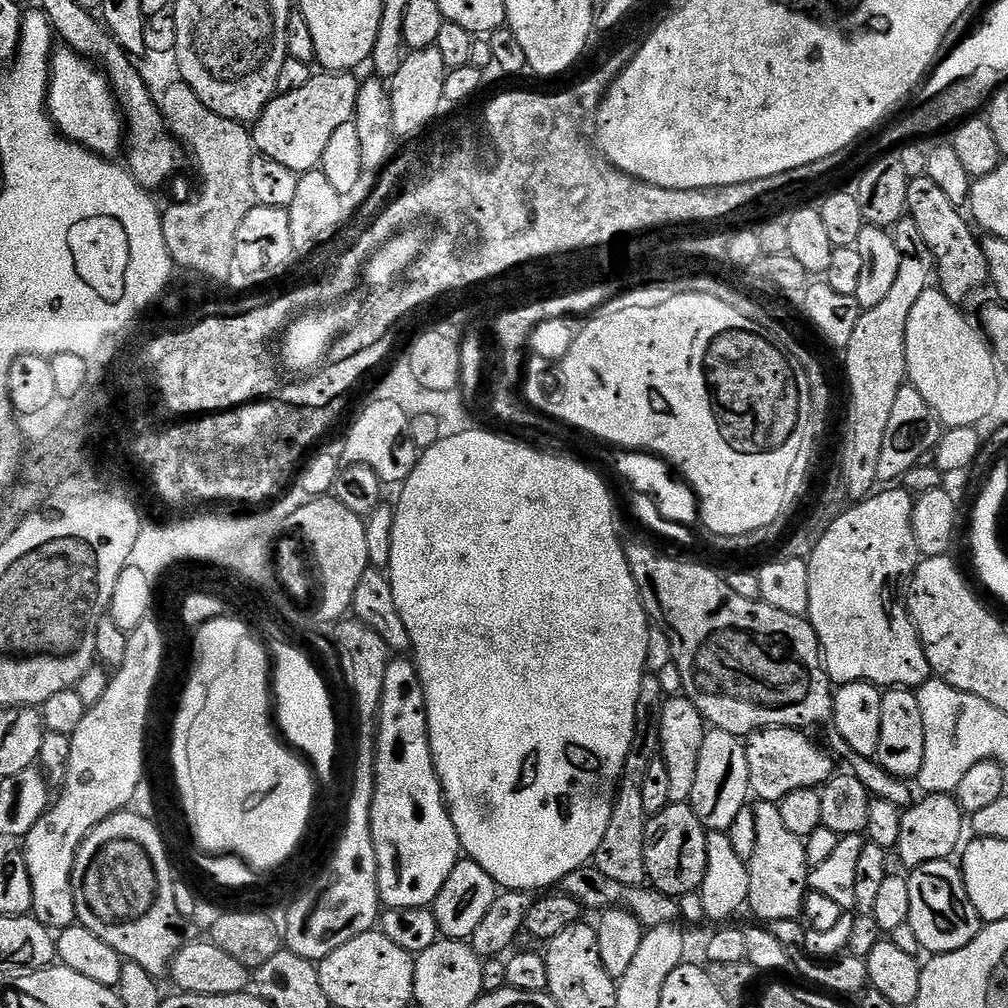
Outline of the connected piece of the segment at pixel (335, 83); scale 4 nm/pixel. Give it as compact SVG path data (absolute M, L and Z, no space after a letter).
M352 72L314 74L302 90L273 96L251 125L253 149L298 174L317 171L322 154L326 154L326 146L330 137L338 131L338 126L353 123L361 86L361 81L354 77Z

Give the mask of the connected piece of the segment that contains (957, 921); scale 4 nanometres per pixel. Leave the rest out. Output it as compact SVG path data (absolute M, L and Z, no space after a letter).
M951 859L938 862L926 862L921 868L911 869L907 873L910 886L910 914L908 924L918 937L921 949L928 954L953 952L962 950L962 946L969 944L980 933L982 921L978 910L974 910L974 902L970 902L970 894L966 894L964 875Z

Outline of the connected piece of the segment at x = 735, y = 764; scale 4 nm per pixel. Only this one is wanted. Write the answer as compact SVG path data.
M712 728L705 731L704 741L702 742L702 750L698 754L698 774L694 777L694 790L692 791L691 805L694 810L694 814L698 814L698 822L702 822L702 826L708 832L727 832L730 826L734 826L734 818L738 818L738 810L742 810L746 807L750 800L750 789L748 783L750 782L750 770L748 769L748 763L746 762L746 744L743 739L734 734L726 734L726 730L718 730Z

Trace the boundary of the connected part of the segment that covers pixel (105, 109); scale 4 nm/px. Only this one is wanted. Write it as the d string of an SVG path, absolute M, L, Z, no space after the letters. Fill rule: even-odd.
M60 46L52 53L52 71L48 77L48 107L46 109L52 121L56 123L56 129L67 140L73 140L83 148L90 149L96 155L105 158L115 157L115 152L121 151L126 140L126 129L122 119L122 113L116 97L112 95L112 86L108 83L108 77L93 61L79 56L67 46Z

